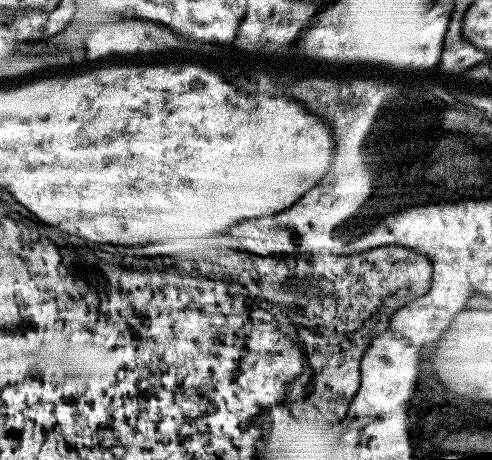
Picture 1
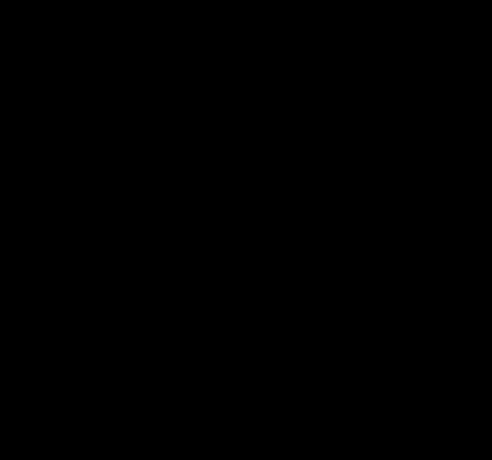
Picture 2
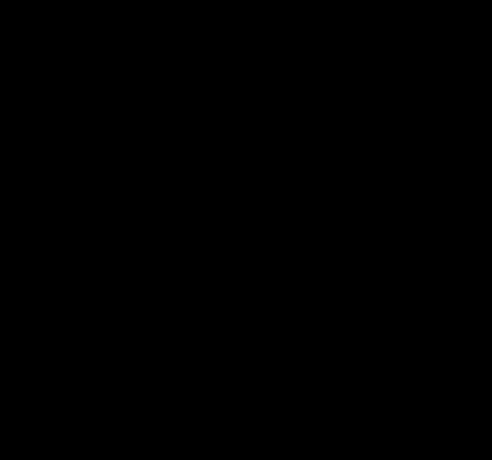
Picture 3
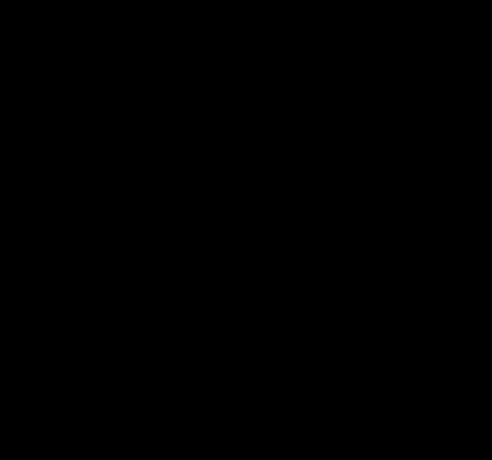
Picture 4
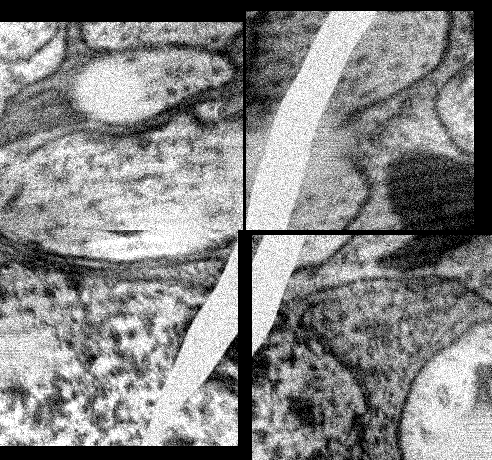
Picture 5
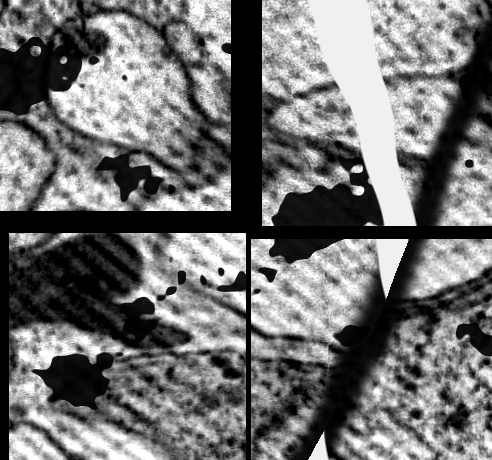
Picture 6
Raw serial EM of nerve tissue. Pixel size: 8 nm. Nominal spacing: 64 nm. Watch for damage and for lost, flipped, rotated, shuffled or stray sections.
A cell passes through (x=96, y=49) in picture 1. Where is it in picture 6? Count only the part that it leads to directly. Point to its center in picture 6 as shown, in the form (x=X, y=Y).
(x=417, y=118)

